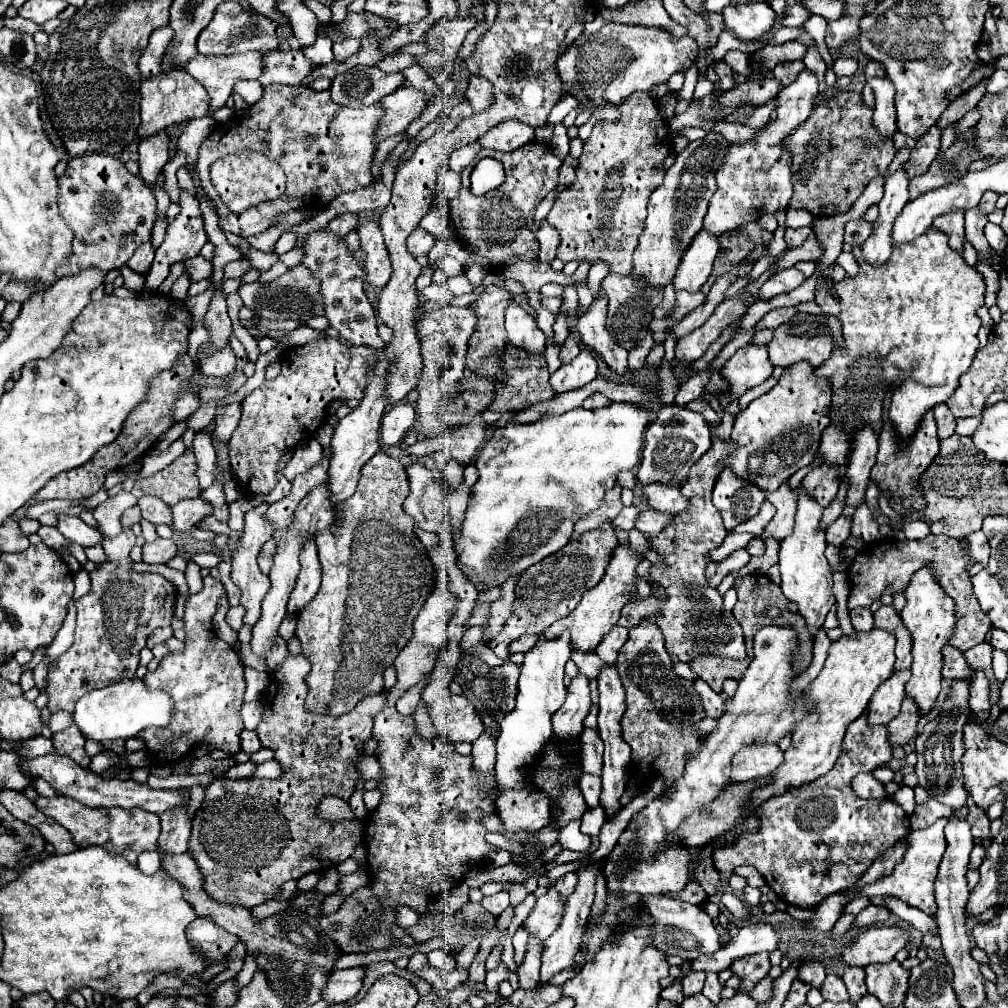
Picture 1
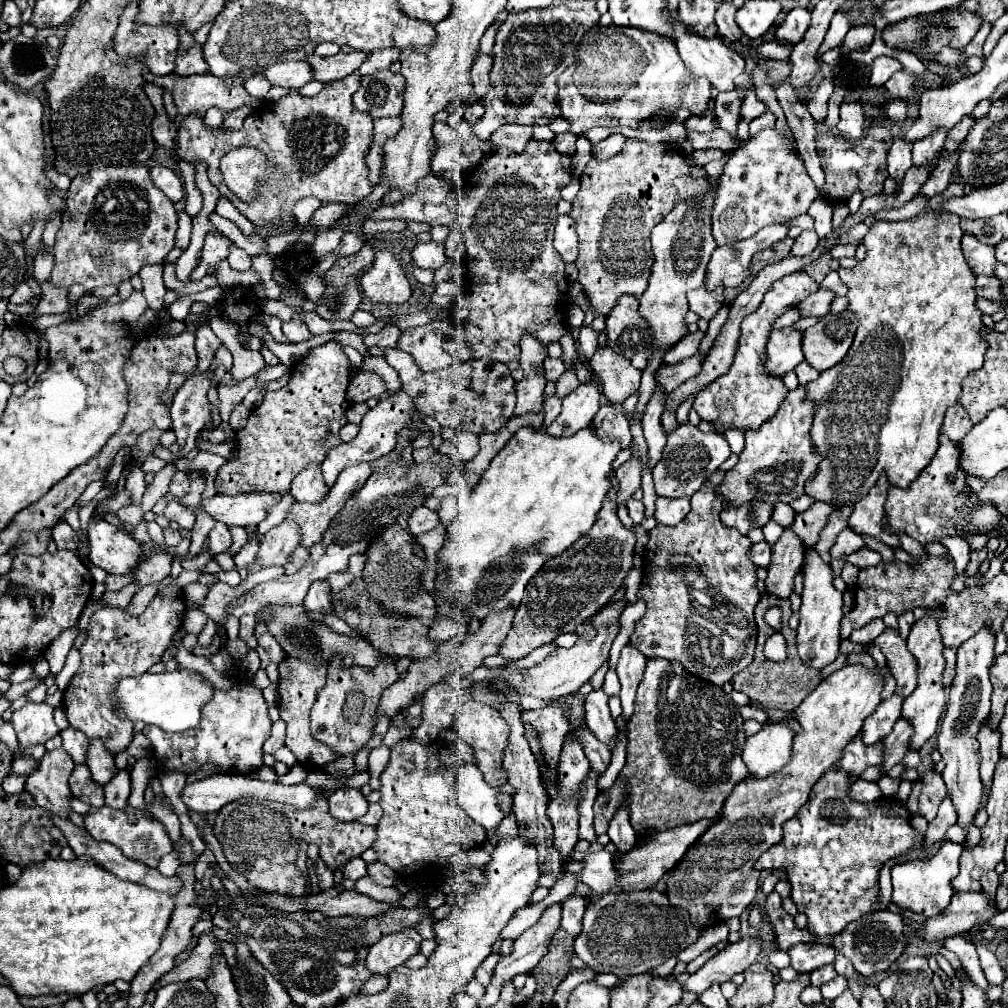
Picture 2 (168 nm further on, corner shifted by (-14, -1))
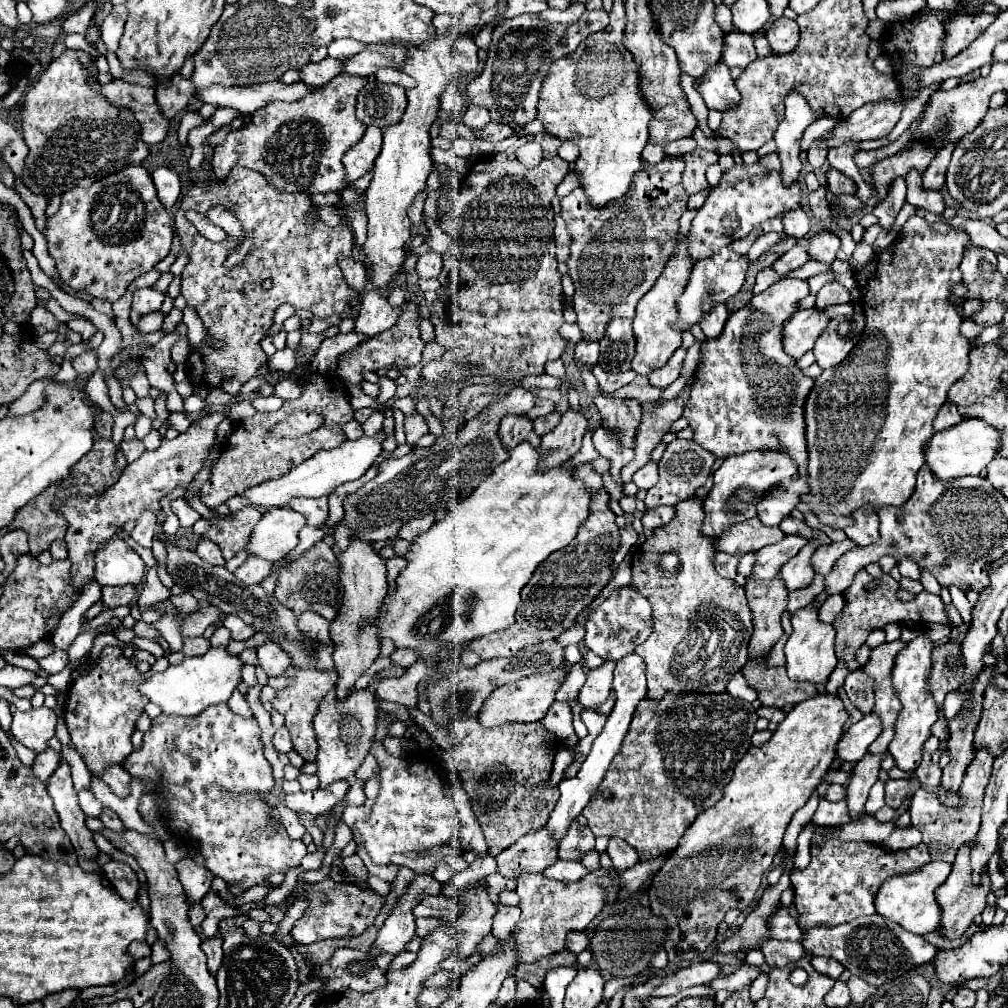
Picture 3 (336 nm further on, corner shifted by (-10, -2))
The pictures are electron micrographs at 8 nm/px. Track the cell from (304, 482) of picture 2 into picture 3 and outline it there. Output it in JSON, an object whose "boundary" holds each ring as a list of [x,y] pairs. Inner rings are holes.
{"boundary":[[[318,497],[318,499],[292,499],[290,507],[306,517],[306,525],[310,527],[324,527],[328,519],[328,499]]]}

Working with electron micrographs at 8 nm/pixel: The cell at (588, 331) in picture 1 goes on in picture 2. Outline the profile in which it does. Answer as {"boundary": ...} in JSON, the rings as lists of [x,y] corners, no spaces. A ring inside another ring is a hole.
{"boundary":[[[608,344],[596,348],[596,354],[590,358],[590,368],[602,382],[604,394],[612,404],[624,402],[640,386],[642,372],[634,368],[628,358],[614,352]]]}

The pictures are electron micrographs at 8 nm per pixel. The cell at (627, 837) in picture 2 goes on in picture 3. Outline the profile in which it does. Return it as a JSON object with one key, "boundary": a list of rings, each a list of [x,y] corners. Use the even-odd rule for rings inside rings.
{"boundary":[[[618,837],[610,839],[610,845],[608,845],[606,853],[610,855],[614,869],[620,871],[620,873],[638,863],[638,853],[636,853],[636,849],[630,847],[626,841],[620,841]]]}

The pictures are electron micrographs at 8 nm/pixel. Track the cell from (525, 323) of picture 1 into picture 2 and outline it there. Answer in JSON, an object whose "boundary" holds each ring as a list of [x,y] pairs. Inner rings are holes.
{"boundary":[[[524,332],[520,348],[520,366],[524,370],[524,378],[516,384],[516,416],[542,410],[546,386],[544,360],[548,358],[548,348],[530,332]]]}

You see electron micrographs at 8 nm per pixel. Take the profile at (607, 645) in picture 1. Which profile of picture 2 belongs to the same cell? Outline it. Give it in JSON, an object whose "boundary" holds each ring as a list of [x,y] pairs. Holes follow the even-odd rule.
{"boundary":[[[630,642],[622,648],[616,672],[618,672],[620,684],[622,684],[620,700],[622,700],[622,716],[626,720],[630,720],[630,716],[634,712],[634,696],[636,696],[640,676],[644,672],[644,662],[646,662],[646,656],[642,652],[638,652],[638,648],[632,646]]]}

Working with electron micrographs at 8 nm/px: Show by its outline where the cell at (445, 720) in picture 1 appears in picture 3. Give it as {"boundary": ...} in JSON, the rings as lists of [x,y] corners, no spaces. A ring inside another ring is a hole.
{"boundary":[[[474,717],[460,719],[460,725],[454,725],[454,731],[454,769],[458,771],[464,791],[472,801],[472,811],[482,825],[488,853],[498,855],[528,831],[544,827],[560,797],[558,785],[548,787],[556,757],[556,735],[544,729],[540,721],[484,729]]]}

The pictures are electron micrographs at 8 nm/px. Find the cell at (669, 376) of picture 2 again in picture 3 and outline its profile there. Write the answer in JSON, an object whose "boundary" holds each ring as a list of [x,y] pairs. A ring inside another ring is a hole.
{"boundary":[[[636,377],[632,383],[628,383],[626,387],[614,391],[614,399],[636,399],[638,403],[656,403],[660,397],[662,389],[652,389],[652,385],[648,385],[648,381],[644,377]]]}

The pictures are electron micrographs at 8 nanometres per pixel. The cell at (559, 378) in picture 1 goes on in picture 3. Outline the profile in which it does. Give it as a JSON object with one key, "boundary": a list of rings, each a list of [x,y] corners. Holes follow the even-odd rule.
{"boundary":[[[564,413],[556,429],[542,437],[540,445],[540,469],[554,469],[568,461],[582,447],[582,437],[588,429],[588,421],[582,413]]]}

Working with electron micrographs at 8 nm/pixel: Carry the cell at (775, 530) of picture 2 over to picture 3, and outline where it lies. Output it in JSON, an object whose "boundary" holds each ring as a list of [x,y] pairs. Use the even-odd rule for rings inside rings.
{"boundary":[[[782,279],[768,287],[764,293],[754,295],[752,301],[742,307],[740,311],[734,311],[724,331],[718,339],[706,341],[700,347],[700,367],[692,379],[690,395],[684,401],[682,415],[688,419],[688,425],[694,431],[694,441],[702,445],[706,451],[710,451],[716,459],[726,459],[730,455],[742,455],[748,451],[780,451],[790,455],[798,465],[798,479],[796,481],[782,481],[780,485],[774,485],[762,501],[756,505],[758,519],[768,525],[776,527],[784,517],[788,517],[798,501],[800,495],[808,493],[808,445],[806,445],[806,423],[804,423],[804,405],[806,399],[814,387],[812,377],[806,377],[802,369],[796,367],[796,359],[792,359],[782,345],[782,327],[784,323],[798,311],[800,301],[810,293],[808,281],[802,279]]]}

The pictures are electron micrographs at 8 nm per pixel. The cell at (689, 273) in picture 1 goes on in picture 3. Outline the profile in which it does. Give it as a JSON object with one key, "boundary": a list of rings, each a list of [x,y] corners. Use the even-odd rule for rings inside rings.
{"boundary":[[[716,305],[716,309],[712,309],[712,313],[708,313],[708,317],[704,317],[700,327],[702,327],[706,339],[716,339],[722,333],[728,315],[730,313],[728,313],[726,305]]]}

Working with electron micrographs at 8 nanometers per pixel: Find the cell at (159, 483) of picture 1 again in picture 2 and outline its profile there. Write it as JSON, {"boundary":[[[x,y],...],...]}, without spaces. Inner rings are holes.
{"boundary":[[[176,472],[174,476],[172,476],[172,482],[170,482],[170,486],[168,486],[168,494],[172,494],[178,502],[188,494],[188,490],[190,490],[190,484],[192,484],[192,478],[190,478],[190,474],[186,474],[186,472]]]}

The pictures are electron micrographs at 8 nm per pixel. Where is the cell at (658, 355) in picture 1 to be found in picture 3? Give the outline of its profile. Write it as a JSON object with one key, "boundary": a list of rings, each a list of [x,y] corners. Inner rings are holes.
{"boundary":[[[648,461],[640,471],[634,473],[632,481],[636,483],[636,487],[638,487],[640,491],[648,491],[648,489],[654,487],[656,481],[658,481],[658,465],[652,463],[652,461]]]}

